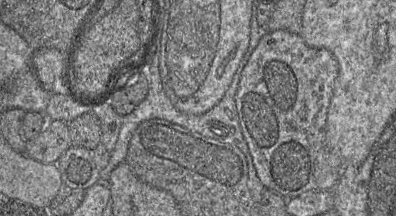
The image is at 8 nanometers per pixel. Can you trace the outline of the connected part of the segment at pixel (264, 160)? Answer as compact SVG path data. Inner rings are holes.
M275 30L264 31L241 73L235 104L242 134L260 181L285 199L313 191L333 192L342 175L345 163L327 141L327 114L338 71L339 64L327 49L308 46L299 34Z

